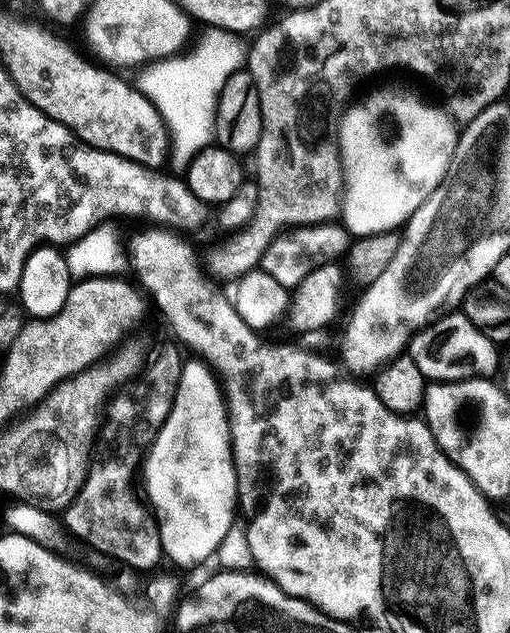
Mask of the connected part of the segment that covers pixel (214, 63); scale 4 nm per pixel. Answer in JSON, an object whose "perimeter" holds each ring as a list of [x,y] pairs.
{"perimeter":[[[212,28],[210,33],[201,43],[201,47],[193,54],[184,57],[166,58],[164,61],[154,61],[144,66],[139,82],[139,88],[153,106],[161,113],[165,120],[165,127],[169,130],[169,140],[171,142],[171,161],[172,164],[188,166],[195,154],[201,149],[210,148],[214,140],[213,124],[217,114],[217,100],[223,91],[223,83],[227,83],[229,76],[238,72],[243,65],[243,45],[242,38],[235,33],[229,33],[226,29]]]}

